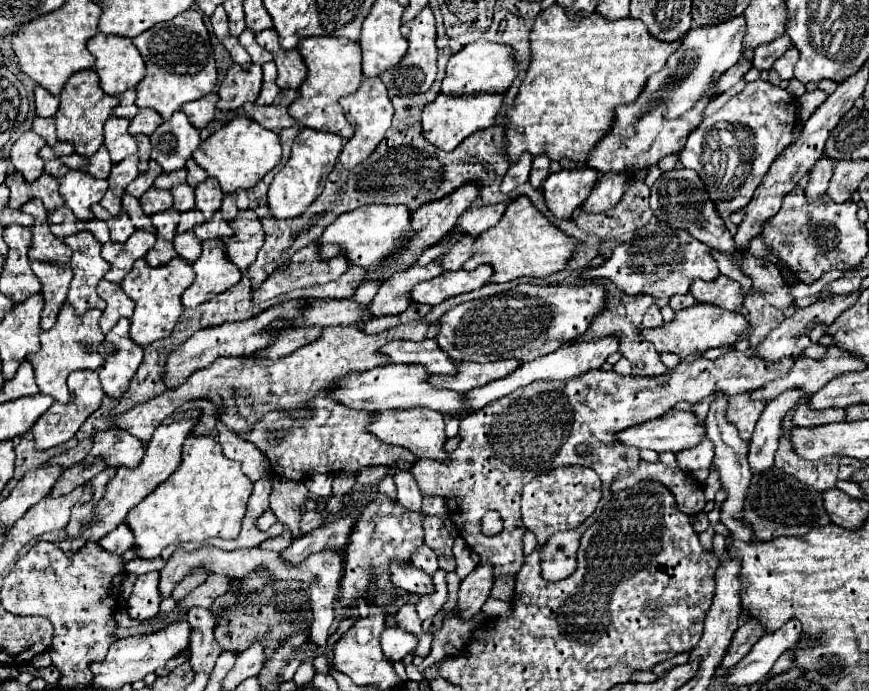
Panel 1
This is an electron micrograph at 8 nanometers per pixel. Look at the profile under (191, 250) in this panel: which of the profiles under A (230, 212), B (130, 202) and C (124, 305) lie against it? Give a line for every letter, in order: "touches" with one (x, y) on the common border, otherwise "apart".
A: apart
B: apart
C: apart

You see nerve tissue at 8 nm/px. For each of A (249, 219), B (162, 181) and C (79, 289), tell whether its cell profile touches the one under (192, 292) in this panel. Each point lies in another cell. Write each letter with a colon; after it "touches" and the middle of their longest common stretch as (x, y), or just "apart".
A: touches (229, 256)
B: apart
C: apart

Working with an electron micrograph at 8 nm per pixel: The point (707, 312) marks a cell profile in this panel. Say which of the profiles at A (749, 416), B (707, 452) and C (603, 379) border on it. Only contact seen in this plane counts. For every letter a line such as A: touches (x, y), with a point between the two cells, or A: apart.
A: apart
B: apart
C: touches (690, 355)

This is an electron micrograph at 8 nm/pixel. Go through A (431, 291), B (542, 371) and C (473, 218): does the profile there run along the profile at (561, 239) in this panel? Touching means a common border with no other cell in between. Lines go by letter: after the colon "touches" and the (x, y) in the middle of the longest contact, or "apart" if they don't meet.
A: touches (480, 265)
B: apart
C: touches (496, 223)

